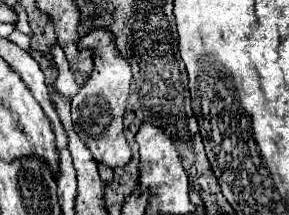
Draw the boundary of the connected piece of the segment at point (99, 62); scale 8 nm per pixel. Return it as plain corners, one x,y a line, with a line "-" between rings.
96,29
78,41
80,49
92,51
94,71
90,79
82,85
78,95
72,99
72,123
78,137
88,145
96,163
102,163
110,169
124,167
130,161
130,147
122,133
122,117
126,111
126,101
130,93
132,71
130,65
120,57
114,41
106,29

